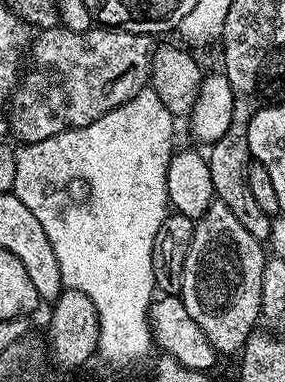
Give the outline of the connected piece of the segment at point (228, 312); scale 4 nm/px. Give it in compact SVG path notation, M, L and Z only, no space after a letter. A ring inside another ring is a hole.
M219 200L209 204L208 211L201 218L195 219L194 236L190 240L190 252L186 252L186 268L182 272L182 288L178 295L186 304L186 312L190 312L194 324L206 332L206 340L221 355L232 354L244 349L244 341L257 329L257 322L261 319L260 297L262 296L262 276L266 250L261 242L222 204Z

